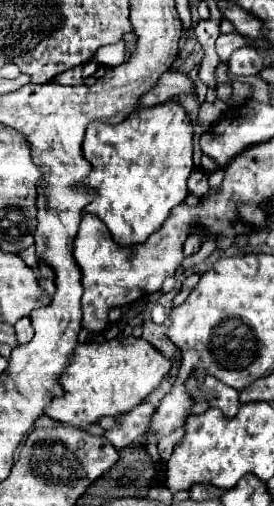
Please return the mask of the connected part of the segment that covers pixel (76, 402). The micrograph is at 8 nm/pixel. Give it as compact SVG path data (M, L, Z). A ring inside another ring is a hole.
M117 337L101 343L79 343L69 367L61 375L61 387L67 395L55 397L45 407L45 415L73 427L87 427L103 415L115 417L119 413L127 413L153 389L157 389L169 369L171 359L167 359L143 337Z

